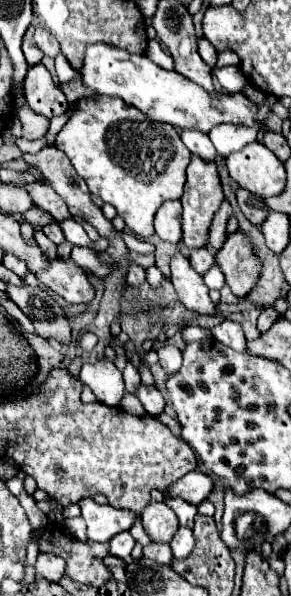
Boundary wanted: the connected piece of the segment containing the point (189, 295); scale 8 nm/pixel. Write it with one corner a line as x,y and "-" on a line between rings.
176,255
172,259
172,285
176,289
178,301
200,315
218,315
216,305
212,303
210,295
208,295
208,287
204,285
202,277
190,267
188,259
184,255

